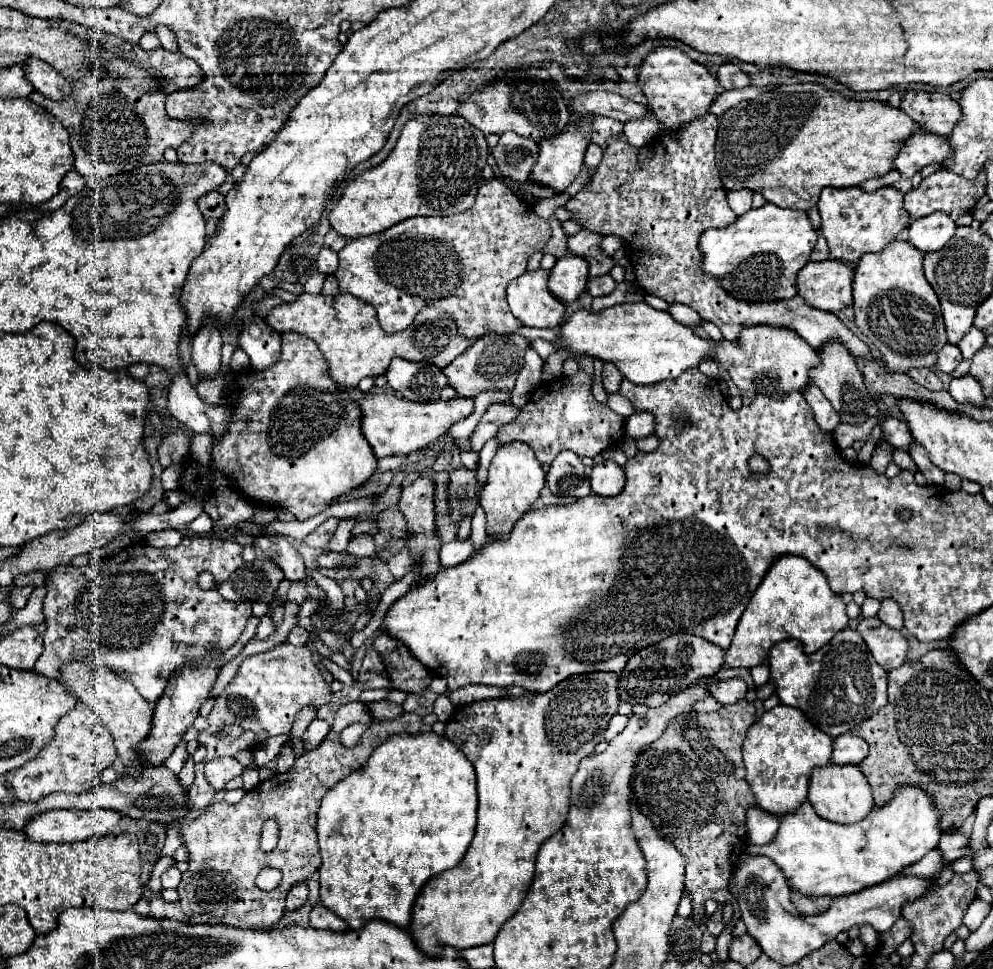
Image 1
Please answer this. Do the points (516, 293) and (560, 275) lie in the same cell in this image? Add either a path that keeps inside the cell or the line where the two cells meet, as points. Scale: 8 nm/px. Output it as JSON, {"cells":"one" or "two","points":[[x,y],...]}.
{"cells":"two","points":[[550,271],[548,279],[549,292],[551,292],[551,294],[554,294],[555,298],[557,298],[559,302],[562,302],[564,305],[566,305]]}

